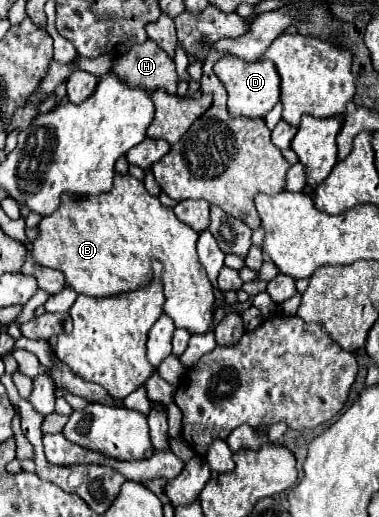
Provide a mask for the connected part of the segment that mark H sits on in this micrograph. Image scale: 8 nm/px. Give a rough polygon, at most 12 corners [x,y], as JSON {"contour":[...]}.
{"contour":[[151,40],[111,66],[135,88],[175,92],[173,60]]}

